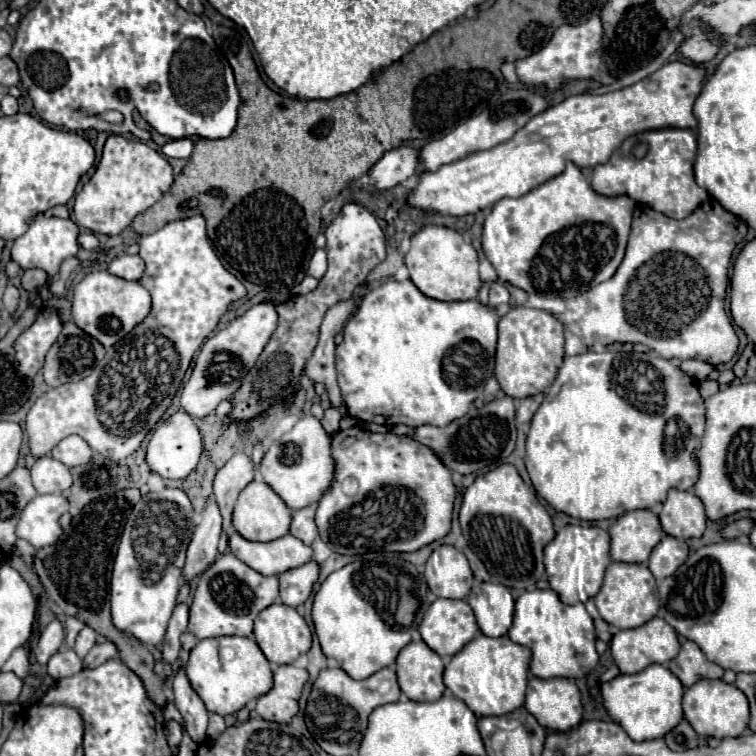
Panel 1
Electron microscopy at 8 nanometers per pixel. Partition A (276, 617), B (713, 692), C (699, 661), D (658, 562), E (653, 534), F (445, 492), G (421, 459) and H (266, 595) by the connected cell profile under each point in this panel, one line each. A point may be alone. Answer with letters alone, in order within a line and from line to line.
A
B
C
D
E
F G
H

